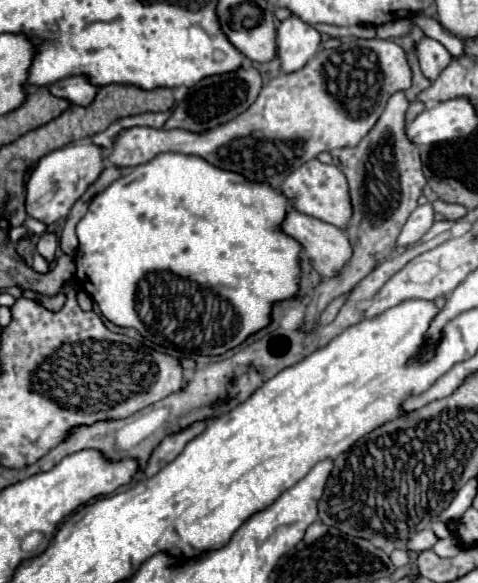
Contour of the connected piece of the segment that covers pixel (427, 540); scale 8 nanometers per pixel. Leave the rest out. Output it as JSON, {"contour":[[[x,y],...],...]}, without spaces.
{"contour":[[[421,530],[421,532],[415,532],[415,534],[407,540],[407,550],[423,552],[423,550],[433,548],[435,542],[437,542],[437,536],[435,536],[433,530]]]}

